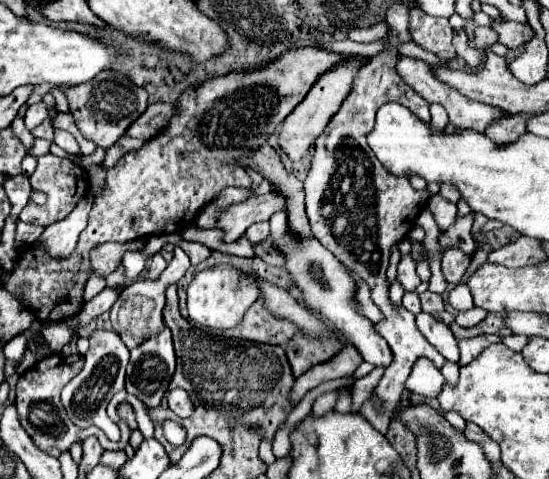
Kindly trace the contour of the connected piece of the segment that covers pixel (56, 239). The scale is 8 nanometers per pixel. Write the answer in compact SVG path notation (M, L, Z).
M87 194L87 198L83 198L83 202L79 202L67 218L53 226L47 226L35 244L45 246L47 252L55 258L67 258L75 250L77 238L87 226L87 214L91 210L91 204L93 198L91 194Z

